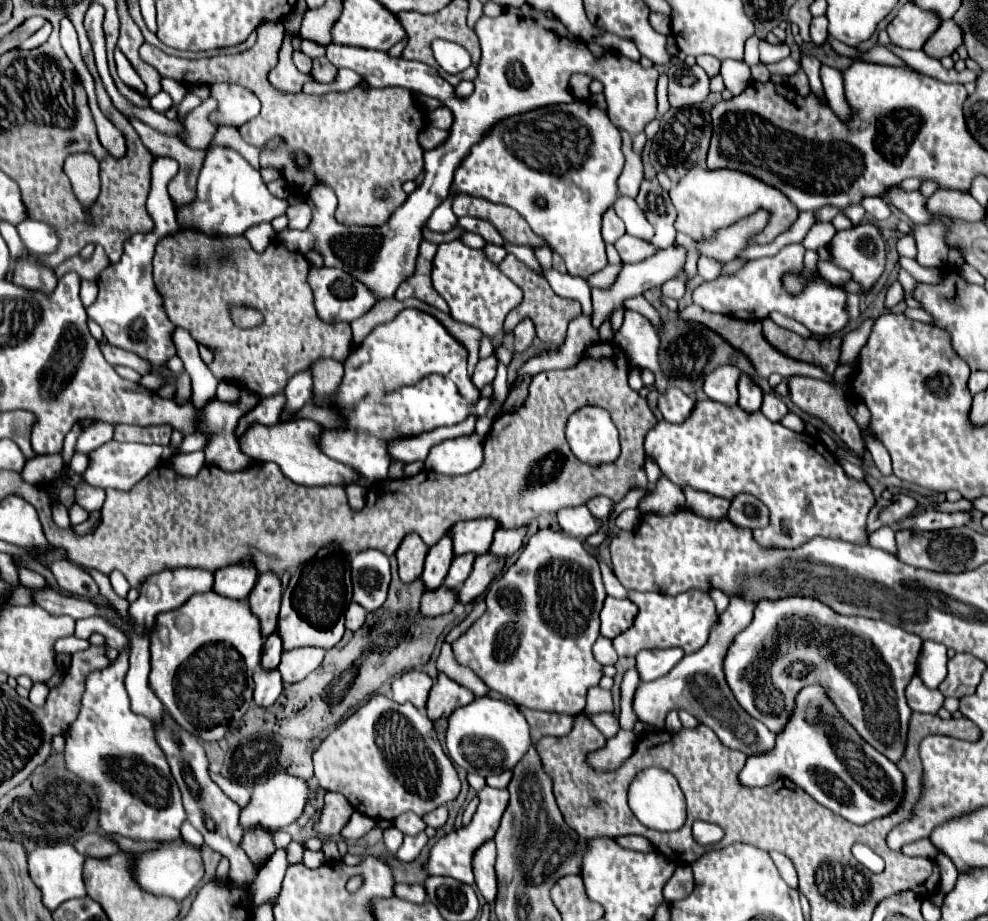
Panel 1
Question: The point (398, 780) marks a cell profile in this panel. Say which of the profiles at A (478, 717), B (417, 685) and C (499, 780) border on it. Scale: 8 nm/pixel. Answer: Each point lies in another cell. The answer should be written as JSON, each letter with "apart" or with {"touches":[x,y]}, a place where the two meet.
{"A":{"touches":[448,756]},"B":{"touches":[406,702]},"C":"apart"}

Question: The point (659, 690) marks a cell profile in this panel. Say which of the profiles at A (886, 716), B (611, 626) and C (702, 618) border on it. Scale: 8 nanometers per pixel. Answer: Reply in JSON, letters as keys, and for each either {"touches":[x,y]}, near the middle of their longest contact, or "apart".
{"A":{"touches":[730,686]},"B":"apart","C":{"touches":[707,639]}}

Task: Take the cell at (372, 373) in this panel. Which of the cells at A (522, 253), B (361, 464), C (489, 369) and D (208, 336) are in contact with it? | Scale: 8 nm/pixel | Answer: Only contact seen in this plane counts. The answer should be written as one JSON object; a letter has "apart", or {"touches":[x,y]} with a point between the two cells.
{"A":"apart","B":{"touches":[412,384]},"C":{"touches":[473,383]},"D":{"touches":[350,354]}}

